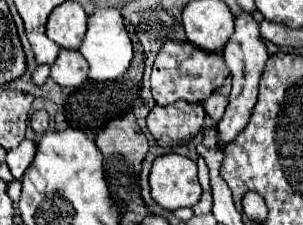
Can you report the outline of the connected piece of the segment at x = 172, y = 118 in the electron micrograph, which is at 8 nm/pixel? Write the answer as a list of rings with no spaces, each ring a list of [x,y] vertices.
[[[176,101],[172,105],[154,105],[148,113],[148,129],[160,147],[188,143],[204,125],[202,103]]]

